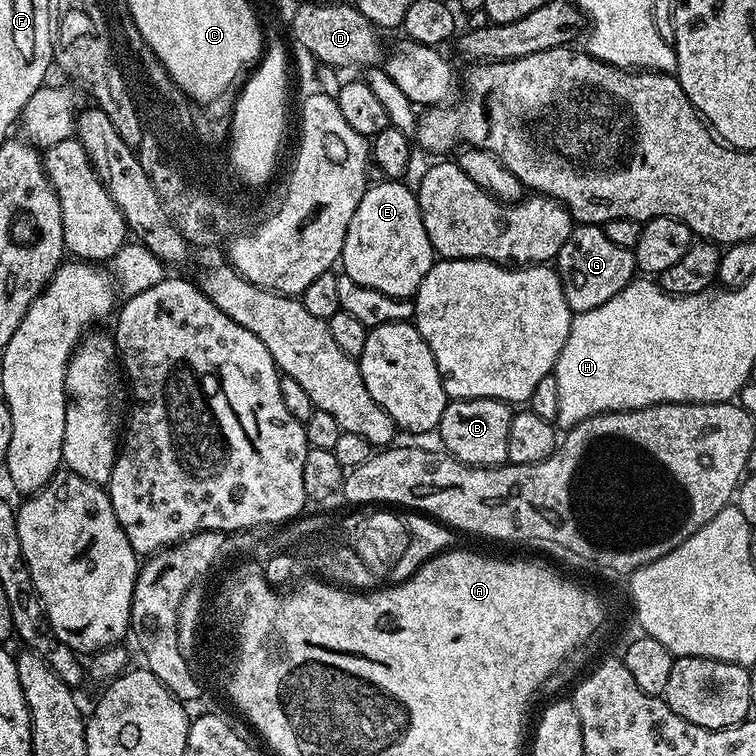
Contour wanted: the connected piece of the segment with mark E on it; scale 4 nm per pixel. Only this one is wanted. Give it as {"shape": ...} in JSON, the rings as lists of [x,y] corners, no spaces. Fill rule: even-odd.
{"shape":[[[396,178],[379,182],[381,184],[373,183],[366,188],[354,210],[354,218],[350,218],[342,253],[342,272],[354,278],[354,282],[362,282],[362,286],[382,290],[382,294],[412,298],[433,266],[432,243],[422,222],[415,191]]]}

